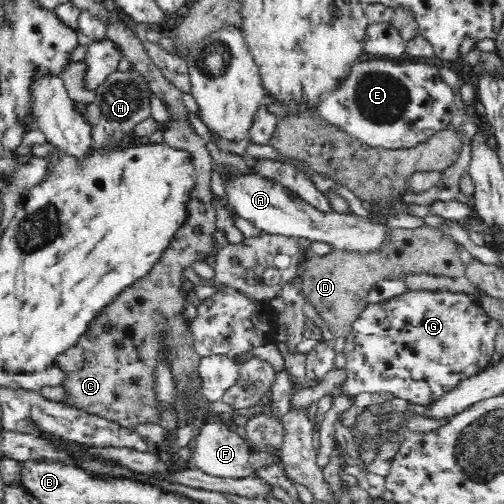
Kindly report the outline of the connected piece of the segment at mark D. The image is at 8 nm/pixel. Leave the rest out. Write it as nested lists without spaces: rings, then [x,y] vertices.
[[[418,227],[394,229],[391,241],[379,254],[332,251],[324,257],[310,254],[303,260],[300,292],[324,320],[336,337],[347,336],[354,322],[369,307],[369,292],[378,281],[402,279],[416,275],[458,278],[465,276],[466,266],[460,259],[455,241],[442,229]]]

